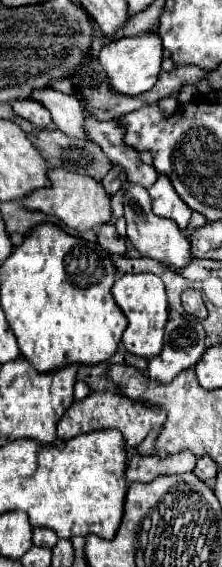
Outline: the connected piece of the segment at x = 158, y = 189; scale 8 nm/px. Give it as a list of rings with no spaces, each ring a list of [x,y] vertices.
[[[158,176],[156,184],[148,188],[148,194],[152,198],[152,210],[156,216],[174,220],[182,230],[186,228],[192,210],[176,196],[176,190],[172,188],[172,182],[166,176]]]

